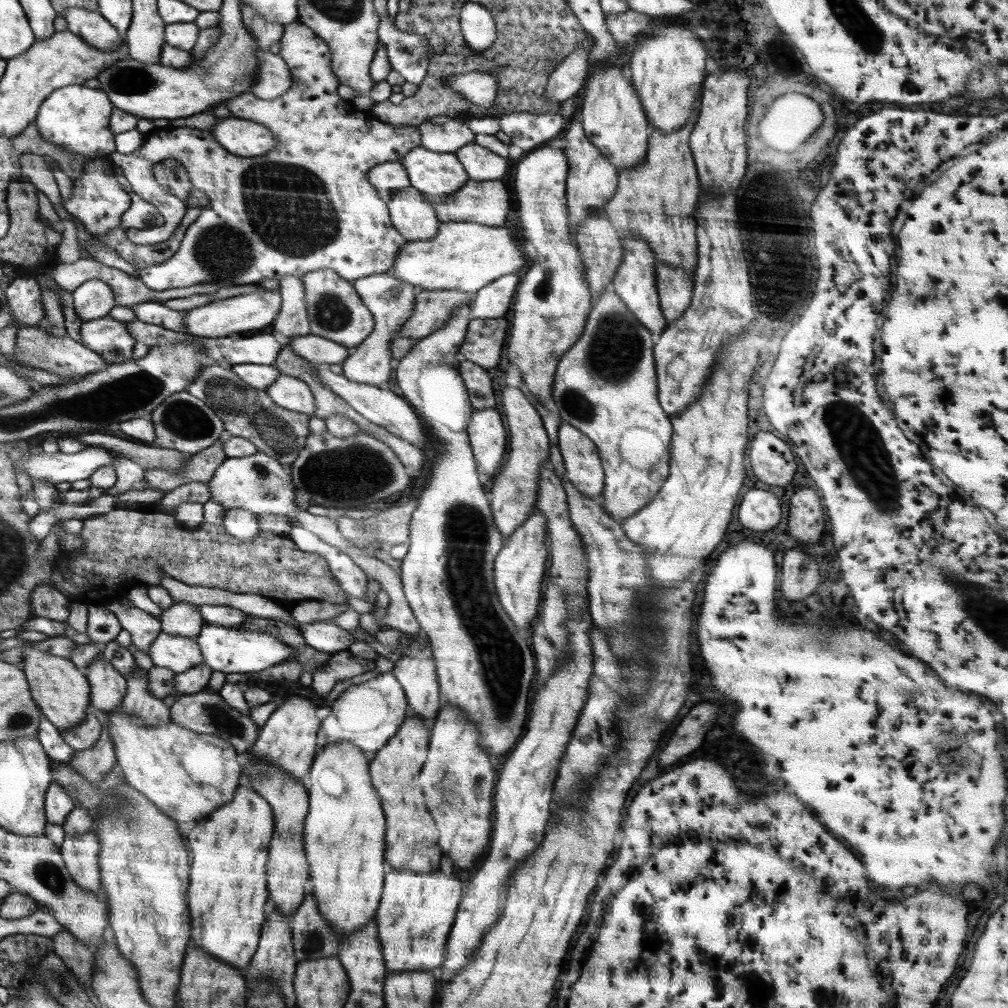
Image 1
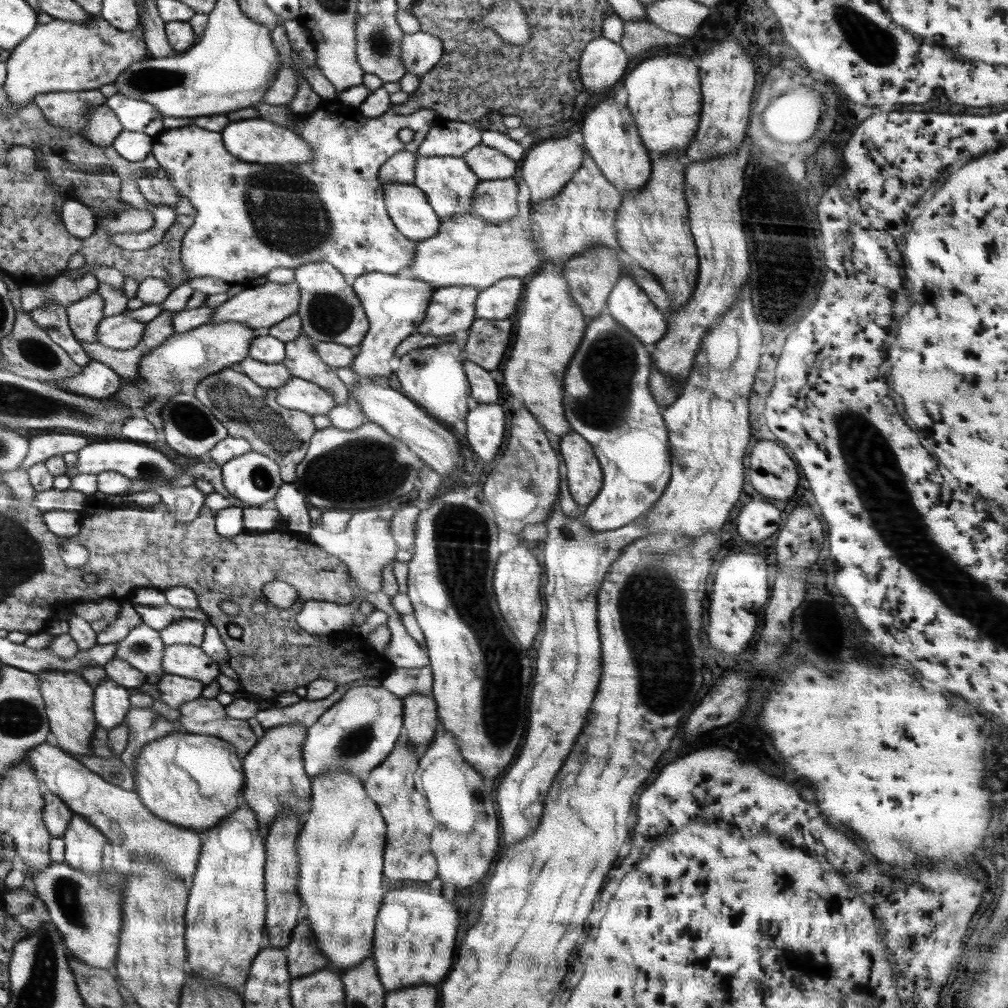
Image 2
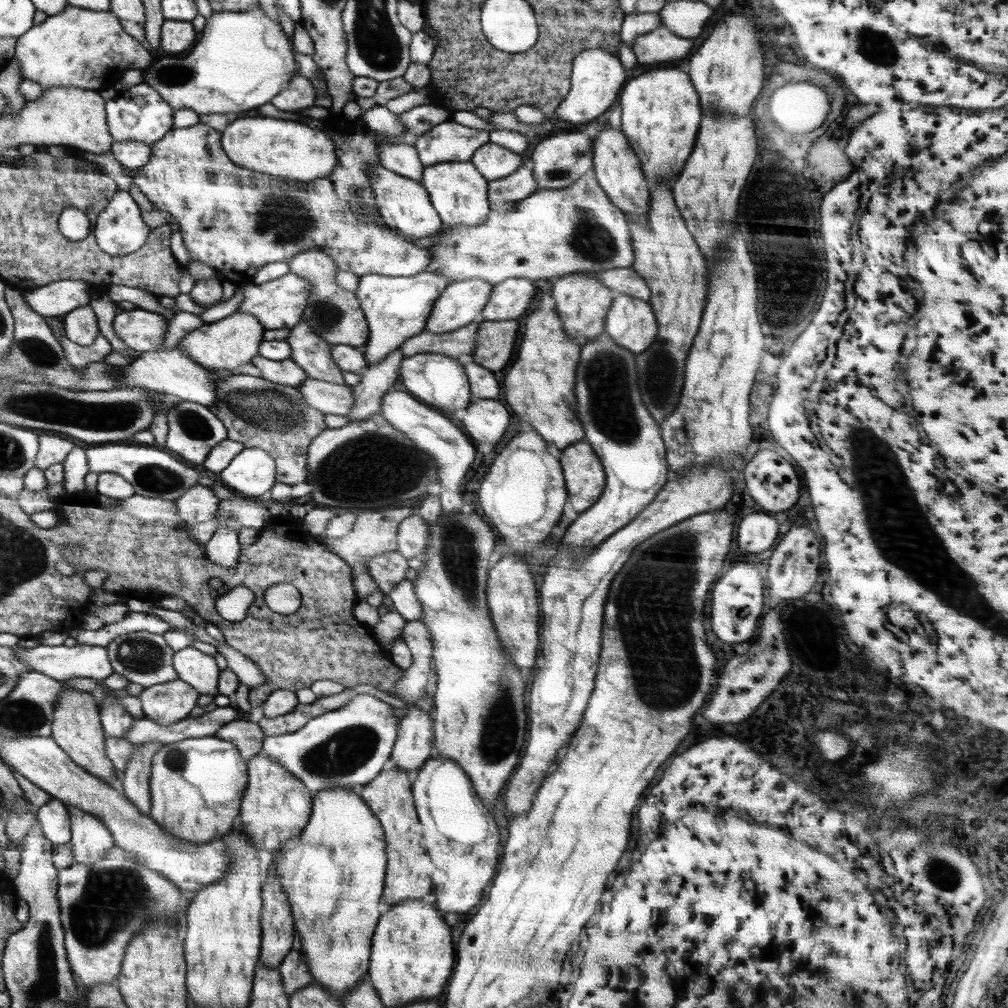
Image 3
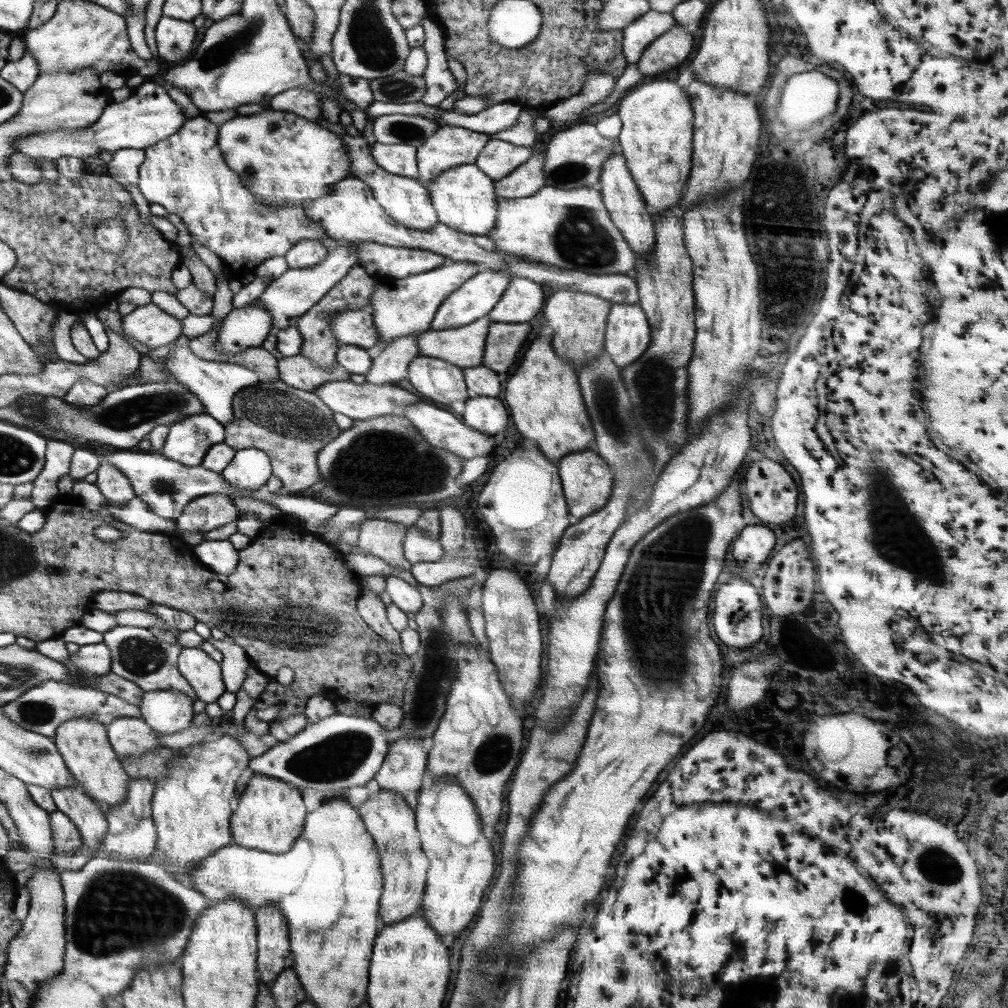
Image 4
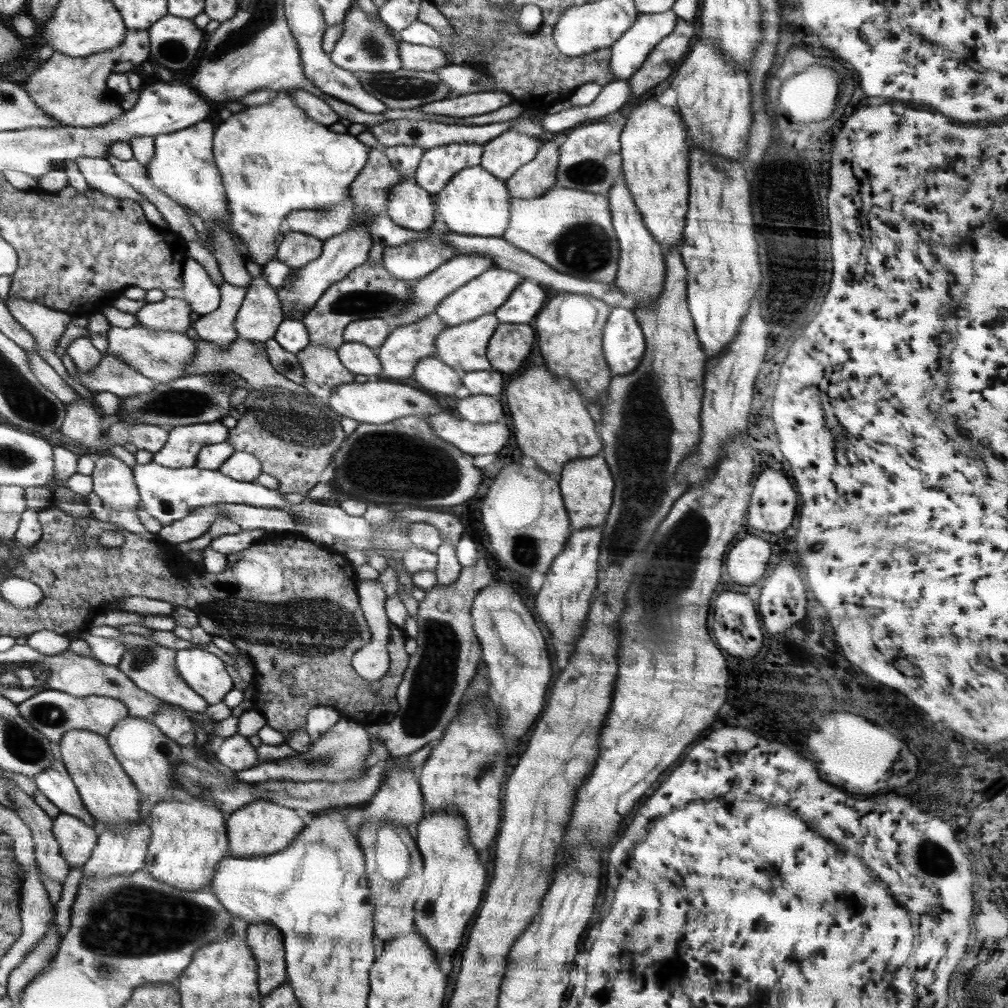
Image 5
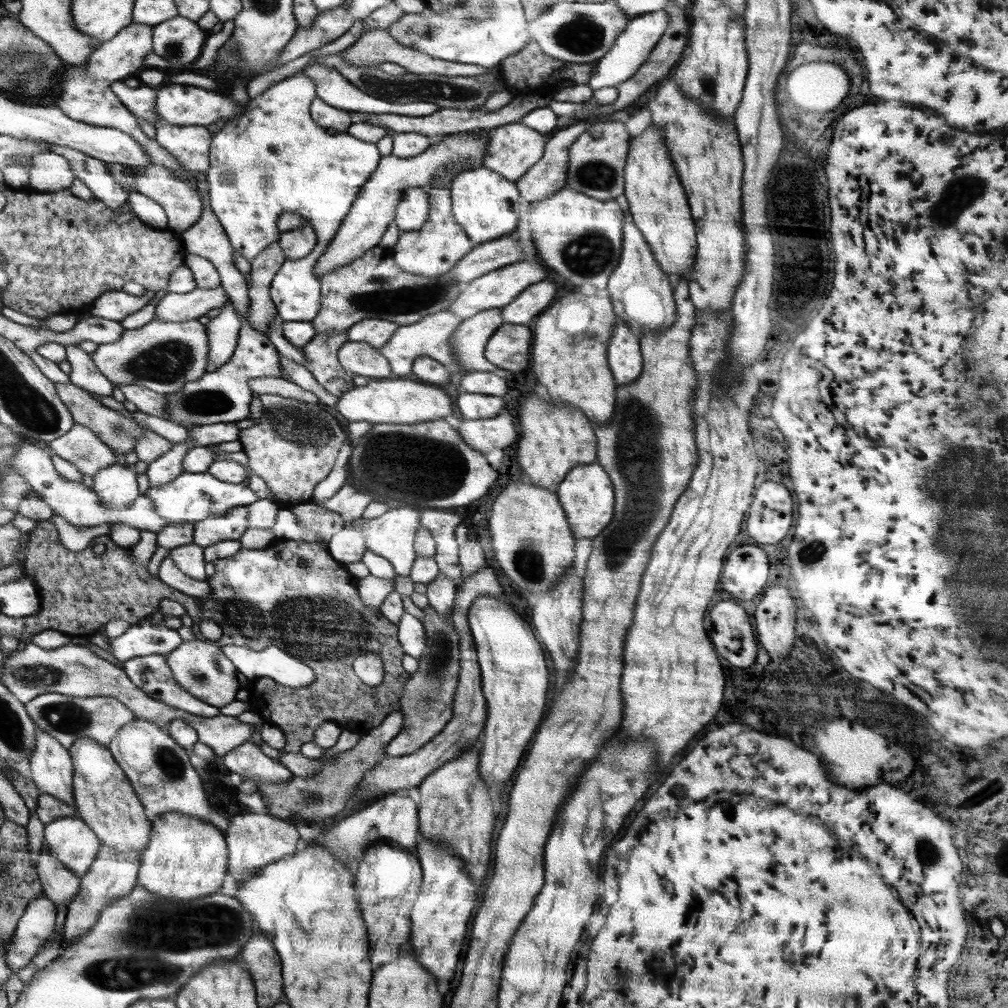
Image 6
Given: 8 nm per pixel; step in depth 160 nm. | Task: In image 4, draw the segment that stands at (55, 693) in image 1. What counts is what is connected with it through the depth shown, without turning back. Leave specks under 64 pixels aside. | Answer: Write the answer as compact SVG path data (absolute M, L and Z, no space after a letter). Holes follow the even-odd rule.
M77 716L61 724L53 736L58 751L63 755L77 786L94 801L105 802L109 809L126 801L130 777L124 770L115 749L107 736L107 727L98 720L87 716Z

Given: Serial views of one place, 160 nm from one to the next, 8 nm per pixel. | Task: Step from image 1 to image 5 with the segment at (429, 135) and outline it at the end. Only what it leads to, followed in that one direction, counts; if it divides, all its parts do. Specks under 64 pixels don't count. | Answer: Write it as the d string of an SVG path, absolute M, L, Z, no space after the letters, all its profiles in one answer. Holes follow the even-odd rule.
M453 142L429 148L411 179L424 191L436 195L457 172L478 166L483 150L483 145L476 142Z

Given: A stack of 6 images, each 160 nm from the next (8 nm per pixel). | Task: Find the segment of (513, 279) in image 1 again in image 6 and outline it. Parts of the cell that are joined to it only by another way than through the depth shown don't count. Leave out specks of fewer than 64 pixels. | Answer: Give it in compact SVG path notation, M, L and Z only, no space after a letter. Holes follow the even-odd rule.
M552 280L537 282L527 286L517 297L502 308L502 318L505 324L520 324L530 326L528 322L543 313L554 300L556 286Z

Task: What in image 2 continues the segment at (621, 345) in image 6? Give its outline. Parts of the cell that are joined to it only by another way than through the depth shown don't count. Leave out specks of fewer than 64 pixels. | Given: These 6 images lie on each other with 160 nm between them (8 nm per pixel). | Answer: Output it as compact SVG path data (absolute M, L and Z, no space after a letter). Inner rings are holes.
M622 273L616 286L612 289L607 300L607 311L612 318L632 333L644 345L655 344L667 330L667 317L655 304L650 302L648 295L631 279L629 274Z

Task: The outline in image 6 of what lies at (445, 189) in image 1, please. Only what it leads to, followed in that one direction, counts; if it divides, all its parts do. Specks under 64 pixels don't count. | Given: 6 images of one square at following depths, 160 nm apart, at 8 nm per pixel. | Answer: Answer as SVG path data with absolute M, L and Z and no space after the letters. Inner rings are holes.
M484 166L460 172L451 182L452 214L470 240L477 243L515 232L520 214L520 194L515 182Z

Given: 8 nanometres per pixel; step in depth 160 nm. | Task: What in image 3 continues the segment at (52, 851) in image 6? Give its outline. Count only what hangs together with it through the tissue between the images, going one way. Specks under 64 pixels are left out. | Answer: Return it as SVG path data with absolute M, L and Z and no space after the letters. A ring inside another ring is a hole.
M52 797L45 806L35 809L44 836L53 845L71 842L71 817L63 801Z

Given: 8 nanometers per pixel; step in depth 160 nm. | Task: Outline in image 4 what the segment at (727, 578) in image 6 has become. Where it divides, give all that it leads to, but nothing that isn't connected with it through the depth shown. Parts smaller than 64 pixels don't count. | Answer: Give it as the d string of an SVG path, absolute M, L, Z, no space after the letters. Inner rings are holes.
M752 520L732 544L732 554L736 560L760 564L770 556L774 546L776 546L774 532L768 530L768 526L754 526L754 520Z

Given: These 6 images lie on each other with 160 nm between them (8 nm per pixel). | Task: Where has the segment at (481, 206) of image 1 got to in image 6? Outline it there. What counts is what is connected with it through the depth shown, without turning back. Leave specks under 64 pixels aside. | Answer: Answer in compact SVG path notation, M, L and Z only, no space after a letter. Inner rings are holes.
M579 119L572 121L572 123L567 124L564 128L560 128L556 133L553 132L548 135L542 158L522 178L515 182L516 188L518 188L522 198L525 198L528 202L546 200L549 196L554 195L554 193L566 186L567 170L569 167L569 148L591 125L588 122L584 122L584 119Z

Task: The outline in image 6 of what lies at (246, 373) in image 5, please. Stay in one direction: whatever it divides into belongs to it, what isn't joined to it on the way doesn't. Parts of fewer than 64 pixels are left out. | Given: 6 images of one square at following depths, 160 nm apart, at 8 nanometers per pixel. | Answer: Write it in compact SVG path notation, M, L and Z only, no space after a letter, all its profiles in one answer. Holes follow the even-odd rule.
M268 376L253 378L248 381L248 386L255 396L262 394L278 394L284 398L296 398L304 403L319 403L318 397L304 387L290 382L284 377Z

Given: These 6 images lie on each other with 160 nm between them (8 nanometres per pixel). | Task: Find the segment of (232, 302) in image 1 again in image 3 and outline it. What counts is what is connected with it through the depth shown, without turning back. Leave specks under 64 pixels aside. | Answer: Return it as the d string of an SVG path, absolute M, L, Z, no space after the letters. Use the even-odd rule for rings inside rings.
M293 272L269 280L264 284L248 282L243 288L243 299L238 311L255 316L260 324L263 324L264 331L282 328L290 330L301 321L310 292L311 282Z

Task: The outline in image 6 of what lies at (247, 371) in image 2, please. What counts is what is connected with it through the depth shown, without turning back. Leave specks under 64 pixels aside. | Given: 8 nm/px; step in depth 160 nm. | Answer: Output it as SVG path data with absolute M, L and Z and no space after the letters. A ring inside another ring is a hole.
M347 332L342 334L316 334L313 340L303 346L304 356L306 359L306 368L311 375L331 394L335 397L342 396L355 385L352 381L352 372L342 368L337 357L340 347L348 341Z

